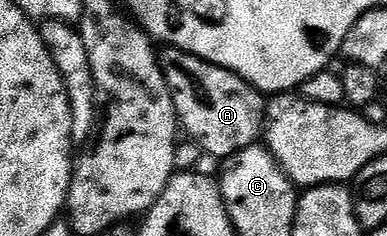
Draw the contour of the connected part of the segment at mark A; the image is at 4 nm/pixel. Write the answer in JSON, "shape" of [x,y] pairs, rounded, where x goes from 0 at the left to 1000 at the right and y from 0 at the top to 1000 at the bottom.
{"shape":[[[424,203],[411,216],[408,258],[424,301],[424,335],[444,394],[444,436],[455,462],[463,530],[530,636],[561,678],[594,665],[638,619],[664,614],[687,530],[687,415],[674,386],[649,369],[618,314],[599,297],[576,297],[550,263],[522,254],[499,229],[481,229],[452,203]]]}

